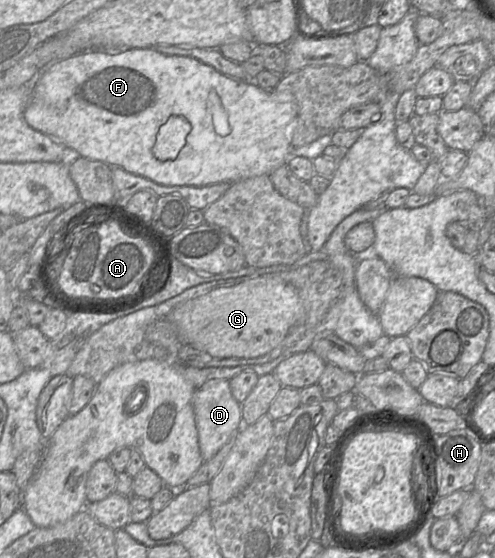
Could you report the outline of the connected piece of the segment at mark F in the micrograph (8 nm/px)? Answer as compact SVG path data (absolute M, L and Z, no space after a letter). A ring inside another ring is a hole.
M134 48L116 55L105 51L88 50L67 59L51 63L33 81L32 97L24 110L24 118L33 129L50 137L61 139L65 146L75 150L82 158L97 160L109 166L118 166L125 171L144 177L162 186L205 186L227 182L233 183L260 175L270 175L289 160L289 146L293 130L298 121L298 106L294 102L280 102L274 98L270 90L258 87L254 80L238 80L224 75L210 65L186 56L166 55L151 48ZM170 116L183 116L191 125L185 145L173 160L160 161L153 154L156 135L159 128Z

